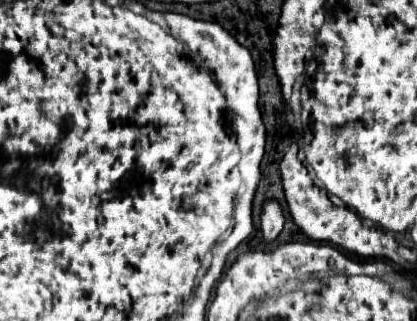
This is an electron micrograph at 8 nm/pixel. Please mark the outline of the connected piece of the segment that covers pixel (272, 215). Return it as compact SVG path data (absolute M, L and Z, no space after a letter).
M268 199L262 207L260 213L260 221L262 221L262 235L266 241L272 241L278 237L278 233L284 227L284 209L280 207L280 203L276 199Z

